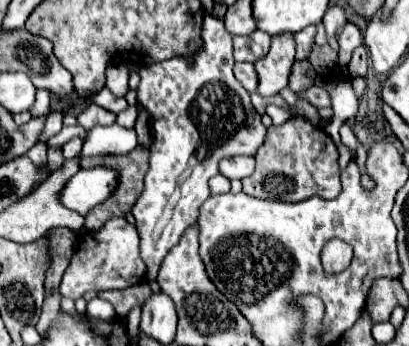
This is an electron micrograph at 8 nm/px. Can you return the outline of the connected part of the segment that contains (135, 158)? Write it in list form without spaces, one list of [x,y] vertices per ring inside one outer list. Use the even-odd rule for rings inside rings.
[[[138,145],[132,153],[126,153],[126,155],[108,155],[108,157],[82,157],[82,169],[88,169],[88,167],[96,167],[96,165],[104,165],[104,167],[112,167],[118,171],[120,175],[120,187],[114,191],[112,197],[108,197],[104,203],[96,205],[96,209],[92,209],[88,215],[86,215],[86,229],[100,229],[108,219],[112,217],[126,217],[130,211],[132,211],[132,205],[138,201],[140,193],[144,191],[144,175],[148,173],[148,157],[150,157],[150,151],[142,145]]]

